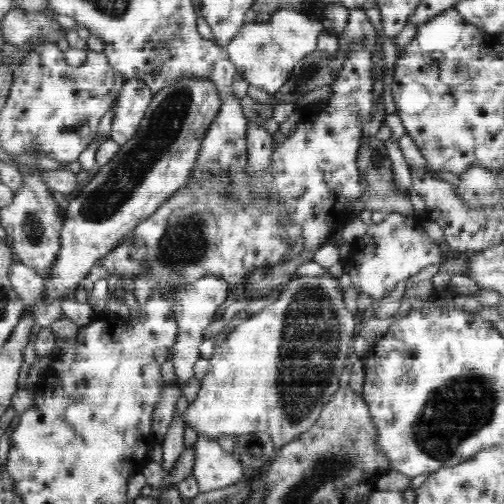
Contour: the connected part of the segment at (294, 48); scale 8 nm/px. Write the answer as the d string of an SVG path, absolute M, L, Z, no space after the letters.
M282 8L274 12L267 22L254 20L242 25L240 32L227 44L227 55L249 84L259 86L272 95L288 80L296 63L317 50L317 38L323 31L323 24L318 19Z

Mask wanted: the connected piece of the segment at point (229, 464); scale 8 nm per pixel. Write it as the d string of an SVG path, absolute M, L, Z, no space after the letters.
M200 436L194 445L195 463L193 478L196 479L198 492L210 492L244 480L249 474L240 460L232 452L226 452L209 436Z

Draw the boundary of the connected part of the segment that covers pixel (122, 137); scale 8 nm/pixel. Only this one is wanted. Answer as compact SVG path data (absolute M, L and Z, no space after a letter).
M140 77L125 81L114 102L110 135L114 142L124 146L136 135L152 97L152 91Z

